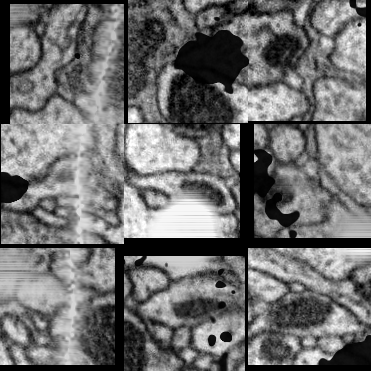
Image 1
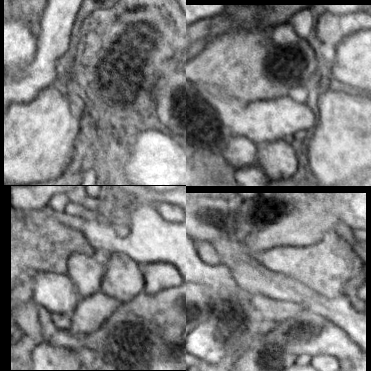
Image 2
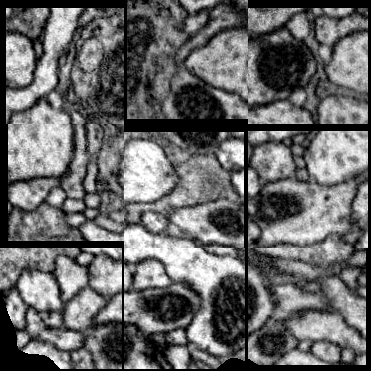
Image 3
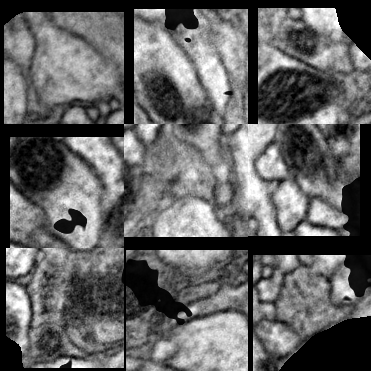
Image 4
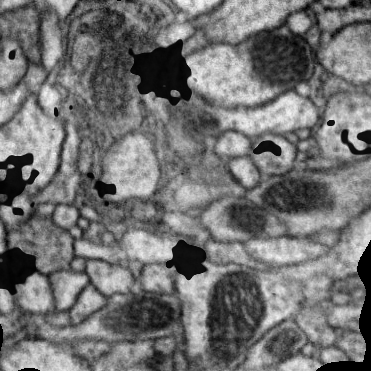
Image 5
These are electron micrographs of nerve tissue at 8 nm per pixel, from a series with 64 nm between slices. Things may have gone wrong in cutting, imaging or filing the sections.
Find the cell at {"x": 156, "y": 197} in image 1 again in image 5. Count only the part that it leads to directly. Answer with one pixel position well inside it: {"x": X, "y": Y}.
{"x": 145, "y": 211}

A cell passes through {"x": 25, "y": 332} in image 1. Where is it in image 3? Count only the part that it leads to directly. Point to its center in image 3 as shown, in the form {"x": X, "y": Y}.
{"x": 14, "y": 314}

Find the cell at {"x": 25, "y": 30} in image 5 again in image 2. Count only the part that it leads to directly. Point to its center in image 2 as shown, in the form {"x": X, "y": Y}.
{"x": 24, "y": 7}

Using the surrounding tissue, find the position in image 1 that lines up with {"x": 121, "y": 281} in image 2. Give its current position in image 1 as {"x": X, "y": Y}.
{"x": 102, "y": 270}

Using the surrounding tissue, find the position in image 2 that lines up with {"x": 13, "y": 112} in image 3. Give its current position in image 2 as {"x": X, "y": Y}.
{"x": 11, "y": 104}

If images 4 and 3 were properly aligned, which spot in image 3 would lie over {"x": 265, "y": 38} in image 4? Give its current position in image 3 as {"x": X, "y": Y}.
{"x": 292, "y": 306}

